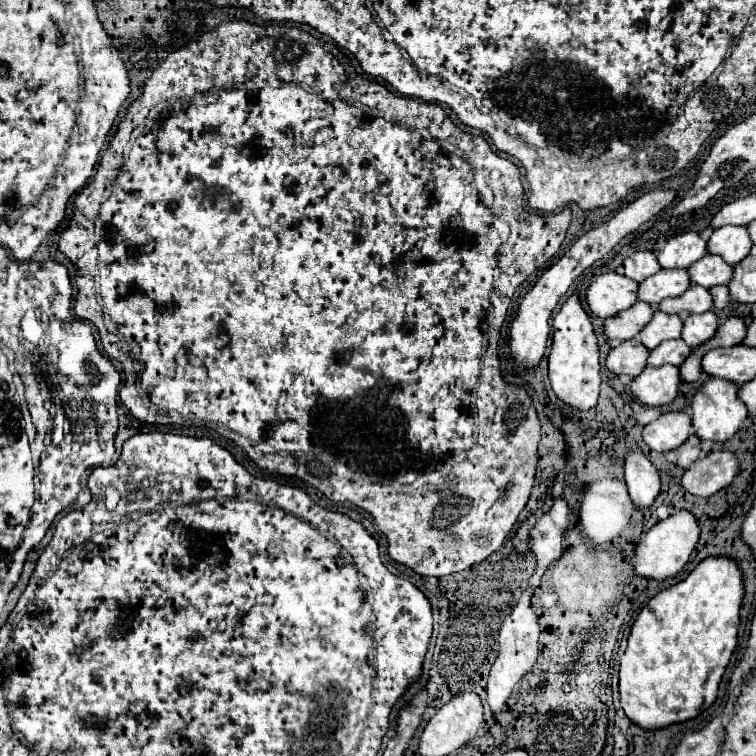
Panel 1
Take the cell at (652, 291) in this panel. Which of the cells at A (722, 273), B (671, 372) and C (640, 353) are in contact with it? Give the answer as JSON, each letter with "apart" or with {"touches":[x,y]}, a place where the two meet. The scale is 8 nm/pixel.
{"A":{"touches":[689,275]},"B":"apart","C":"apart"}

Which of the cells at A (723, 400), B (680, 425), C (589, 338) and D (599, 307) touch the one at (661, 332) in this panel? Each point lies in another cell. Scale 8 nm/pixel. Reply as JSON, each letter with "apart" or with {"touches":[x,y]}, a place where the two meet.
{"A":"apart","B":"apart","C":"apart","D":"apart"}

